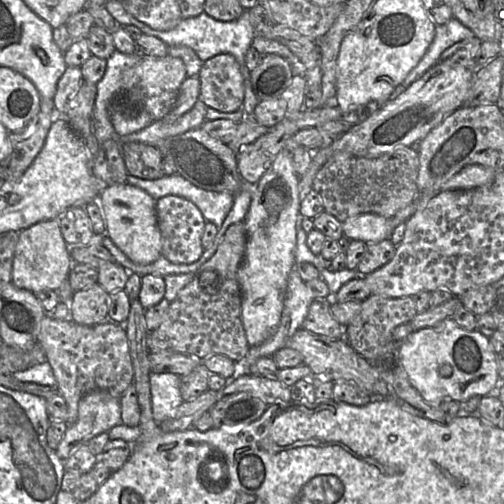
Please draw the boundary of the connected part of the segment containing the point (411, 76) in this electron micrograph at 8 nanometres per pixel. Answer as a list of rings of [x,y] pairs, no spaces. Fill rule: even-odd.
[[[454,17],[447,23],[436,25],[435,36],[428,50],[415,68],[398,85],[391,95],[391,99],[402,93],[413,82],[418,80],[427,70],[433,67],[440,59],[441,54],[450,46],[474,37],[474,33]]]

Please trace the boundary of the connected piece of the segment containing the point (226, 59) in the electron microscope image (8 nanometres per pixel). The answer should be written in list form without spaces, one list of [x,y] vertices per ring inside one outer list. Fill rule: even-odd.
[[[218,54],[202,65],[199,73],[199,99],[220,112],[231,113],[243,107],[244,81],[240,66],[231,54]]]

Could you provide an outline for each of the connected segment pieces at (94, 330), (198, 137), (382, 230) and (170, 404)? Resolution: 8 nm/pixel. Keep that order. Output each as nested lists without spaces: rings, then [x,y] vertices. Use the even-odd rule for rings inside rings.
[[[46,315],[41,322],[37,343],[43,348],[46,361],[53,370],[56,389],[66,401],[68,415],[65,422],[68,426],[76,422],[78,403],[85,394],[103,390],[120,399],[133,382],[132,359],[123,325],[106,320],[85,326],[71,319],[60,320]]]
[[[201,127],[168,138],[157,149],[163,160],[174,164],[176,174],[204,190],[236,194],[246,183],[238,171],[237,154]]]
[[[375,213],[350,217],[342,222],[342,228],[347,240],[360,240],[366,244],[390,239],[394,230],[390,218]]]
[[[150,372],[152,414],[158,424],[173,416],[183,403],[180,382],[181,377],[173,373]]]

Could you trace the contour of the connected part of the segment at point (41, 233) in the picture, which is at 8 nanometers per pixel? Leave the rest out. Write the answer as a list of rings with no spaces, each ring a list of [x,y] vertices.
[[[57,220],[41,221],[19,232],[15,248],[11,282],[34,294],[43,290],[58,291],[71,269],[69,245],[61,234]]]

